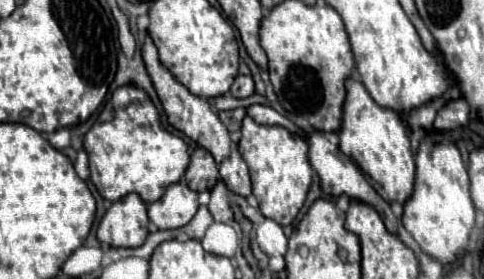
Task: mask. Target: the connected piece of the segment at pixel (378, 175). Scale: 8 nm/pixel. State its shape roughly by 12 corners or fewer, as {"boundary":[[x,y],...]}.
{"boundary":[[347,78],[339,148],[387,200],[413,190],[399,112]]}

